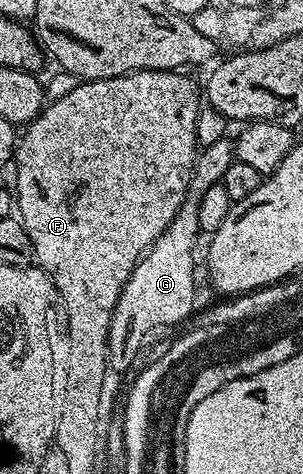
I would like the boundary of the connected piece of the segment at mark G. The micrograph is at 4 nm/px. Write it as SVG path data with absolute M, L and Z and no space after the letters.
M222 138L212 144L203 146L199 150L198 158L194 160L194 169L190 173L190 184L186 190L186 199L180 205L172 225L157 239L142 256L142 260L132 269L120 297L116 301L116 309L112 313L112 321L108 325L108 364L109 370L129 372L135 360L135 354L139 352L140 345L146 339L155 334L157 327L170 327L173 323L182 323L190 315L194 307L194 242L200 238L198 230L198 210L200 209L200 197L204 197L207 189L212 185L221 183L224 173L228 173L228 165L235 163L234 145L229 138Z

